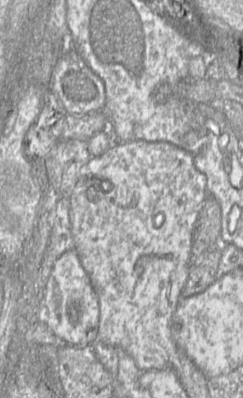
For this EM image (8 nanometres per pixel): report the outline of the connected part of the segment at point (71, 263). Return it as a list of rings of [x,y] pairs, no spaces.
[[[68,250],[53,264],[45,286],[39,320],[65,344],[85,347],[91,346],[97,340],[99,319],[99,301],[90,277],[83,268],[76,250]]]

